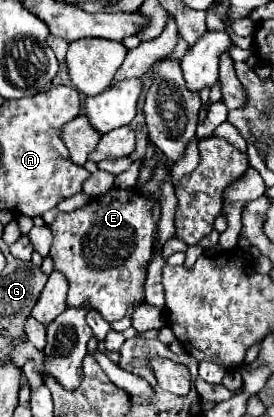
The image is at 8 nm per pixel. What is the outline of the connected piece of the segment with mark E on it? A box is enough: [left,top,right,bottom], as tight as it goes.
[49,187,159,323]

